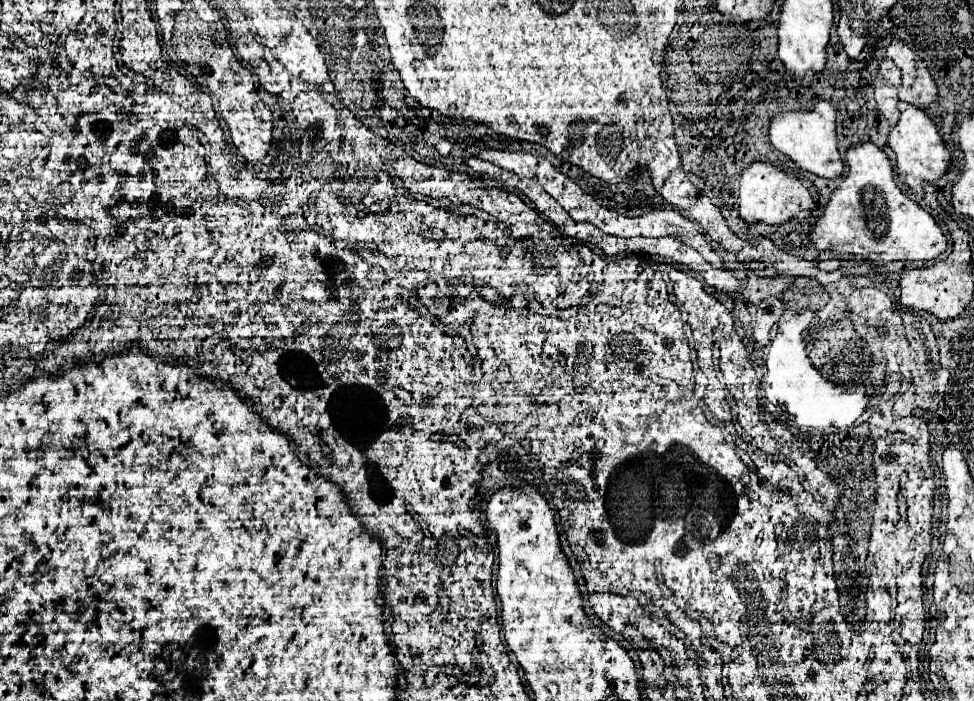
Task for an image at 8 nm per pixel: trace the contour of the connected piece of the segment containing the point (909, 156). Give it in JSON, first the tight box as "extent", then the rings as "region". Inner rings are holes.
{"extent":[890,103,950,191],"region":[[[898,103],[900,109],[900,119],[898,123],[890,129],[890,149],[896,153],[896,173],[898,179],[910,187],[910,191],[916,191],[922,181],[936,181],[942,177],[942,173],[950,165],[950,151],[944,147],[942,137],[938,135],[934,121],[918,107],[912,107],[910,103]]]}

